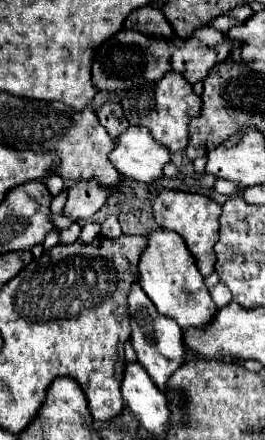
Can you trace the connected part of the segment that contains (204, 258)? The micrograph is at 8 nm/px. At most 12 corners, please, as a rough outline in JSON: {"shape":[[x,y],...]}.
{"shape":[[157,193],[157,225],[173,229],[201,275],[215,271],[221,207],[205,195]]}

